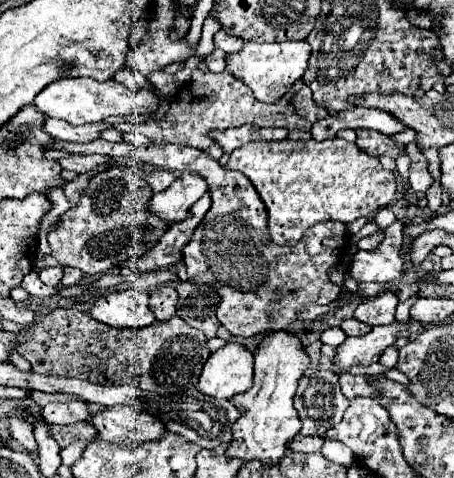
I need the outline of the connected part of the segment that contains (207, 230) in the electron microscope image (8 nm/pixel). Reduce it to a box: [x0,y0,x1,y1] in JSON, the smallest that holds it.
[44,138,350,338]

